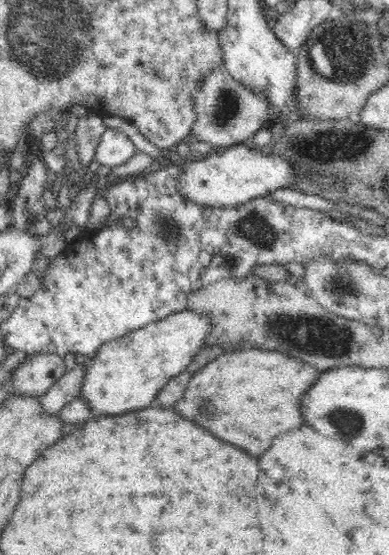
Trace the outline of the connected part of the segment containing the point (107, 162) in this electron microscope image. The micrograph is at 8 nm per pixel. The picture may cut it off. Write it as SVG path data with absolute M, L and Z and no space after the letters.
M106 129L97 145L95 160L105 167L125 164L136 153L136 147L121 131Z

